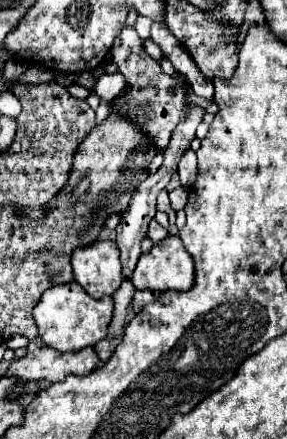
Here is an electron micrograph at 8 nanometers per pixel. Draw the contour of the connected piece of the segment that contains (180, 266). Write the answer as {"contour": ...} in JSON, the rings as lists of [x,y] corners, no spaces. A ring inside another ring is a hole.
{"contour":[[[167,236],[149,254],[141,254],[133,272],[133,286],[137,290],[189,290],[193,282],[193,256],[185,250],[179,236]]]}

